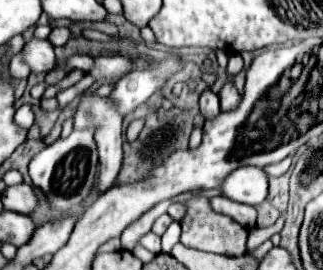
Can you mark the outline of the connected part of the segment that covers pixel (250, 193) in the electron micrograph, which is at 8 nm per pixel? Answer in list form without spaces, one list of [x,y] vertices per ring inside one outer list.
[[[245,165],[231,171],[219,189],[221,195],[231,201],[257,207],[267,197],[267,175],[259,167]]]

